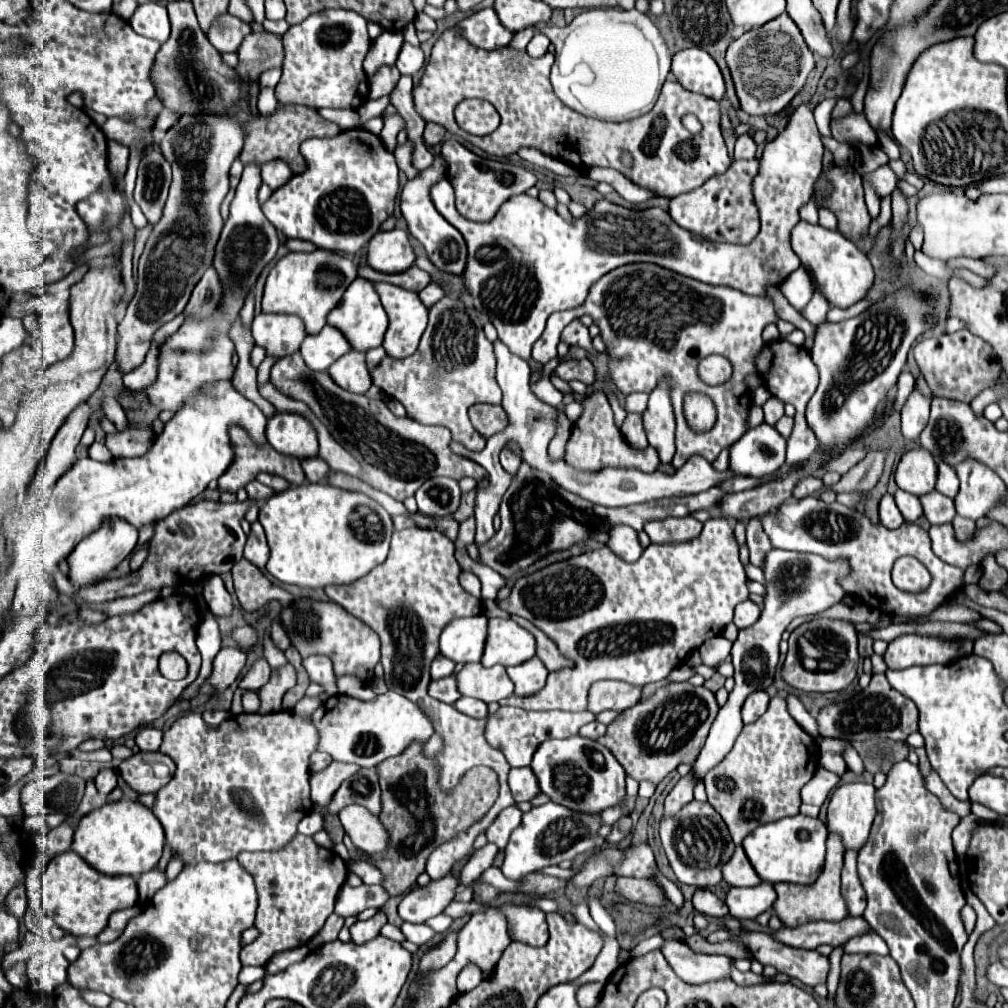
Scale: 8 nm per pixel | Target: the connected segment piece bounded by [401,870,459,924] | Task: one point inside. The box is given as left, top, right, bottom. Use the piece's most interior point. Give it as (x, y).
(417, 906)

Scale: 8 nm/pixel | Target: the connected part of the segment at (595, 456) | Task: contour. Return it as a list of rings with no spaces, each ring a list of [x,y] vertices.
[[[593,392],[591,396],[585,396],[581,400],[583,412],[575,420],[571,436],[567,440],[565,448],[565,460],[583,470],[599,470],[599,468],[639,468],[643,472],[655,472],[659,468],[659,456],[657,452],[649,446],[647,450],[635,450],[631,448],[625,438],[619,434],[615,420],[613,420],[613,410],[601,392]]]

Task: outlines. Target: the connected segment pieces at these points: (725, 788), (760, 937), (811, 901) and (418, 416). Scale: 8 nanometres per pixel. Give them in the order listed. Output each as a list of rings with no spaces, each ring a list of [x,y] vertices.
[[[777,696],[771,698],[767,712],[755,724],[743,726],[731,752],[703,776],[707,802],[721,814],[739,846],[757,826],[799,814],[799,792],[813,778],[817,766],[819,746],[789,716],[785,700]]]
[[[721,928],[721,930],[717,930],[717,932],[711,932],[709,934],[709,938],[707,938],[709,942],[725,942],[725,940],[735,940],[735,942],[743,942],[747,948],[749,948],[749,952],[753,954],[751,958],[753,960],[757,960],[759,964],[763,964],[763,966],[775,966],[779,972],[783,972],[783,974],[787,974],[787,976],[791,976],[791,978],[797,978],[797,980],[801,980],[803,984],[807,984],[807,986],[811,986],[811,988],[815,988],[817,984],[825,984],[827,982],[827,976],[829,976],[829,958],[827,956],[821,956],[817,950],[801,950],[801,948],[793,948],[793,946],[787,946],[787,944],[781,944],[781,942],[777,942],[773,936],[769,936],[769,934],[765,934],[765,932],[741,932],[741,934],[731,934],[729,930],[725,930],[725,928]]]
[[[831,834],[827,838],[827,856],[825,856],[825,864],[823,870],[819,874],[819,878],[809,884],[809,886],[797,886],[797,884],[775,884],[775,892],[777,892],[777,900],[773,904],[773,912],[779,916],[779,920],[783,922],[783,926],[787,928],[795,928],[807,922],[815,922],[815,920],[831,920],[837,922],[841,918],[847,916],[847,906],[845,900],[841,896],[841,868],[843,868],[843,854],[845,848],[839,840],[839,836]]]
[[[445,296],[433,308],[429,308],[429,326],[421,336],[421,344],[417,352],[401,360],[385,356],[383,364],[379,364],[379,368],[373,368],[371,378],[377,388],[381,388],[387,396],[393,396],[405,406],[407,416],[411,420],[419,424],[449,428],[453,434],[453,440],[463,444],[471,452],[479,452],[485,448],[485,438],[471,426],[467,410],[475,402],[501,404],[501,390],[495,380],[495,352],[493,352],[493,344],[483,334],[483,326],[477,318],[477,312],[469,310],[461,300]]]

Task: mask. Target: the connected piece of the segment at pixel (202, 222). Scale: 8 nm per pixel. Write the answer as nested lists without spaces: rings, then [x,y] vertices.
[[[183,116],[163,136],[161,154],[173,166],[173,184],[163,218],[153,226],[139,260],[137,292],[125,318],[117,324],[115,360],[121,374],[129,374],[143,364],[153,334],[187,306],[191,290],[211,266],[223,228],[219,206],[229,192],[229,168],[241,148],[243,128],[235,116]]]

